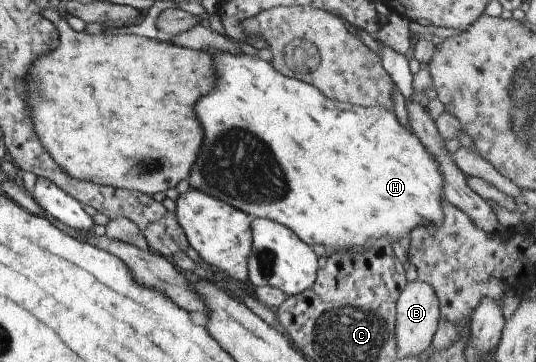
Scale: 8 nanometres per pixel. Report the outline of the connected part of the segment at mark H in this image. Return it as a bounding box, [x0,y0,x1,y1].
[188,49,442,250]

